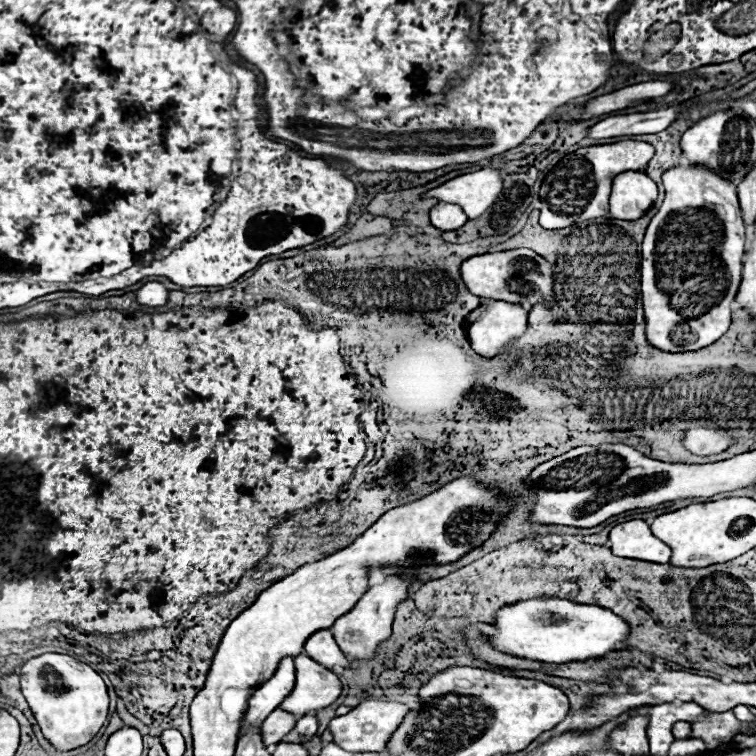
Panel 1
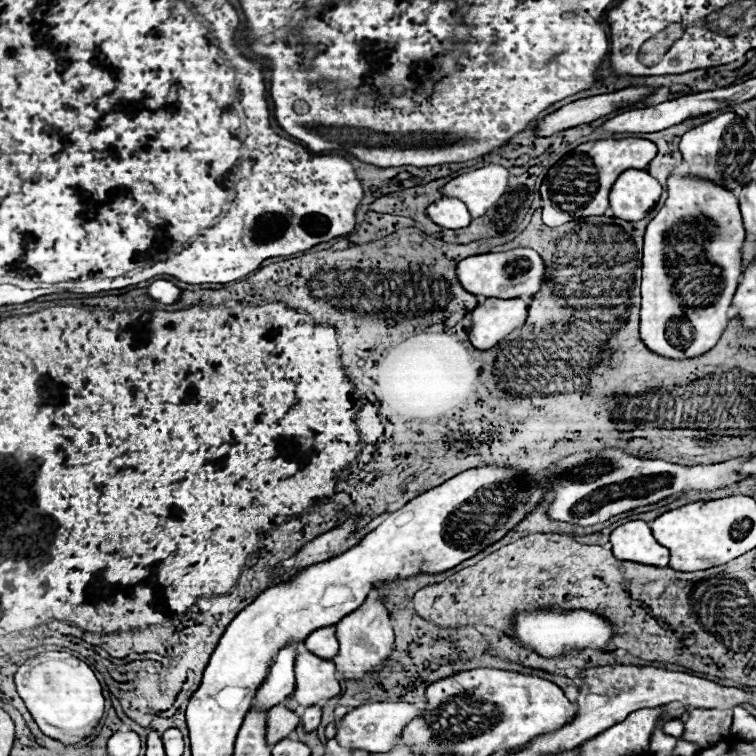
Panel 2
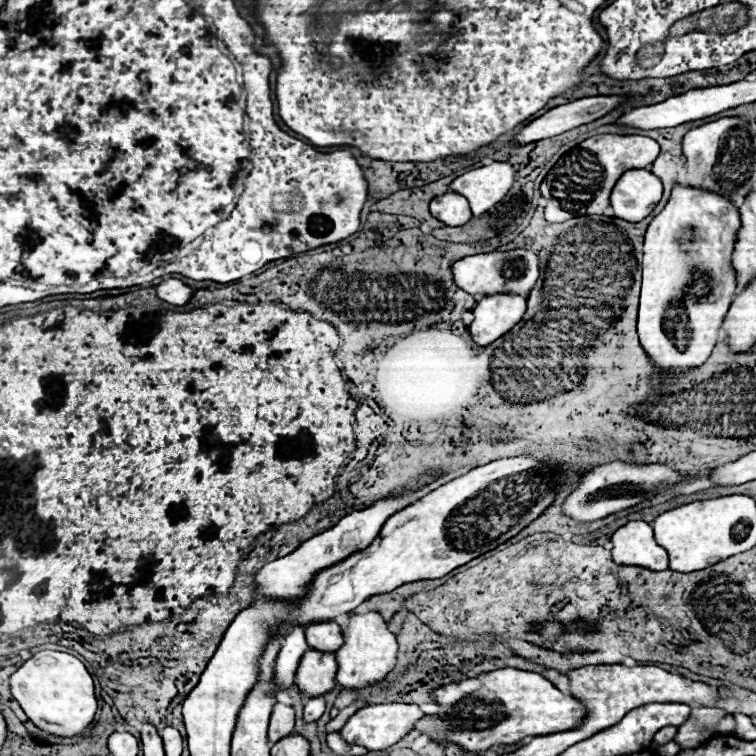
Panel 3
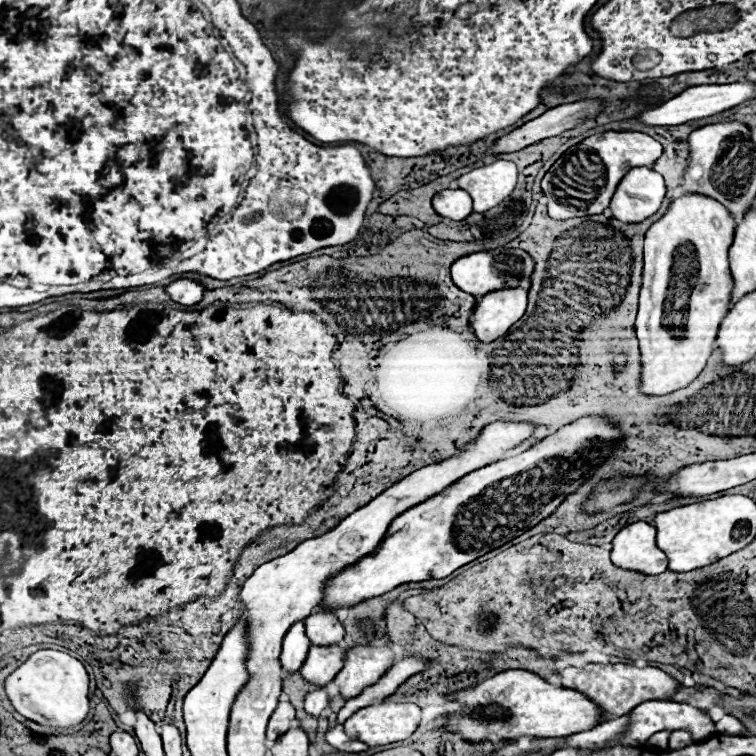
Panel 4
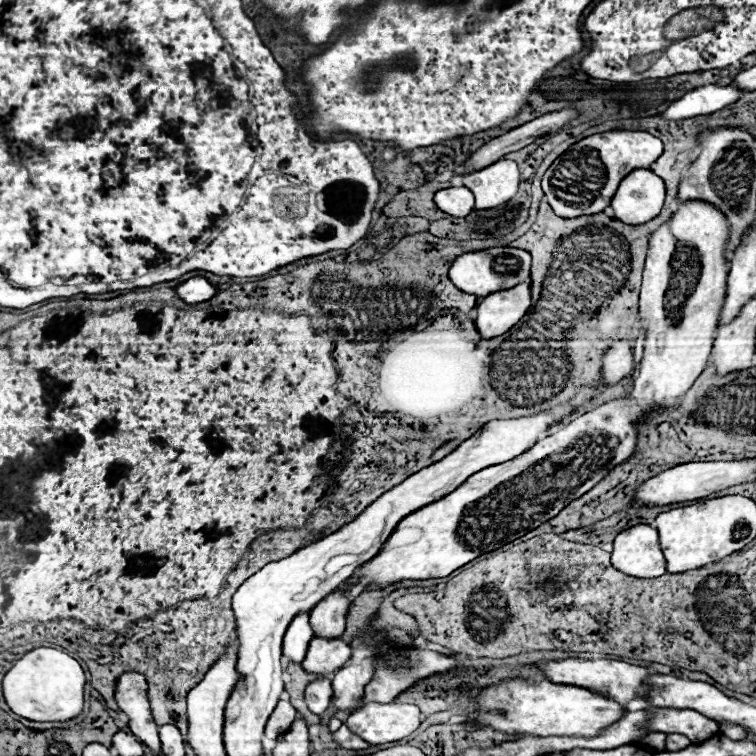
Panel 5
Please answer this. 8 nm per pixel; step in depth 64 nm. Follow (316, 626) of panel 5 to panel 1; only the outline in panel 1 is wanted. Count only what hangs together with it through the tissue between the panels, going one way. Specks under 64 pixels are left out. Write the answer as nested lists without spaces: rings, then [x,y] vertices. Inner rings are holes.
[[[320,630],[320,632],[312,634],[306,640],[304,648],[306,648],[306,654],[312,656],[312,660],[322,664],[324,668],[330,668],[332,672],[352,668],[352,662],[348,658],[344,658],[344,652],[336,644],[336,640],[334,640],[330,630]]]

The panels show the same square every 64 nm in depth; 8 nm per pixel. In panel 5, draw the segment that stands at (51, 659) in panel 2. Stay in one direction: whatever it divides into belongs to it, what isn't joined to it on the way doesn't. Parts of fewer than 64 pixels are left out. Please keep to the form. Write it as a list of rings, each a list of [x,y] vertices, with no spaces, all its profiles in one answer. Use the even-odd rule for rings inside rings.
[[[36,648],[6,672],[2,680],[2,690],[12,712],[16,712],[26,720],[68,722],[82,714],[84,684],[86,674],[78,660],[54,648]]]

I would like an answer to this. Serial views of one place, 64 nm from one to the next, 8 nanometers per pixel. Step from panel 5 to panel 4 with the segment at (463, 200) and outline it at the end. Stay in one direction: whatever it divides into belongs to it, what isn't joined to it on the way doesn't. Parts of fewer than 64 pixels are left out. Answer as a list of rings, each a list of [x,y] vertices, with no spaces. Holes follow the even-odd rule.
[[[442,190],[432,198],[432,208],[438,216],[452,222],[466,220],[472,214],[472,198],[464,190]]]

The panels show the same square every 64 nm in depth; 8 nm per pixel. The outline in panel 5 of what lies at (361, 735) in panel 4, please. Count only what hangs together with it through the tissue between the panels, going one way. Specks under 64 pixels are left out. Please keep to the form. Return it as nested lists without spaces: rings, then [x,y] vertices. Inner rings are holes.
[[[370,702],[354,710],[344,724],[370,746],[378,746],[402,740],[418,730],[420,710],[414,704]]]

